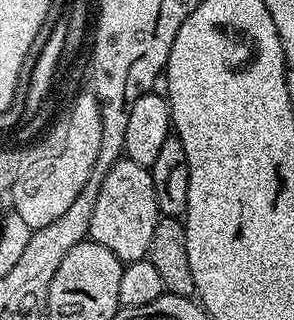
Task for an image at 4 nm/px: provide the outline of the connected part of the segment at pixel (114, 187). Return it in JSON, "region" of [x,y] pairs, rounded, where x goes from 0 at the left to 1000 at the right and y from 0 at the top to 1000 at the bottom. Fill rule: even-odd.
{"region":[[[415,491],[388,516],[388,528],[361,541],[347,591],[333,591],[333,628],[320,641],[320,669],[306,678],[299,731],[310,756],[361,766],[361,778],[374,778],[388,803],[432,828],[500,800],[510,753],[524,744],[524,703],[548,678],[524,616],[514,531]]]}

